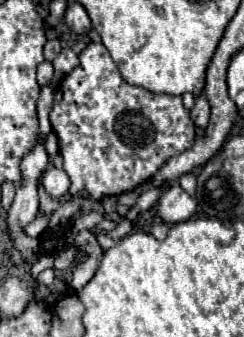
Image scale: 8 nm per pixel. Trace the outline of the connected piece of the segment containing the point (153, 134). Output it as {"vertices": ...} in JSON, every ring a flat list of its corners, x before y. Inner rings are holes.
{"vertices":[[88,44,78,58,80,64,56,86,56,102,50,112,50,124,58,138,58,152,64,160,62,168,70,176,72,198,78,198,82,192,86,192,90,200,122,194,124,190,146,182,172,154,192,148,196,140,194,122,190,120,190,112,182,106,180,96,154,94,124,82,104,44]]}

